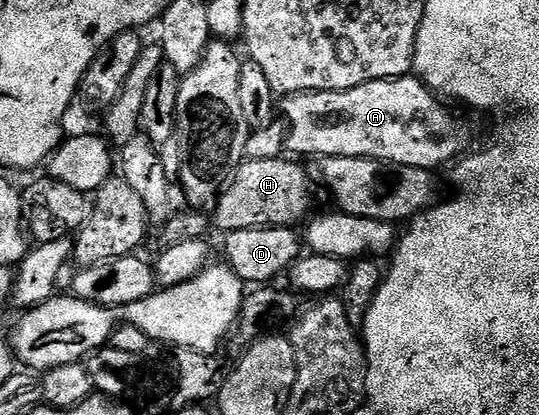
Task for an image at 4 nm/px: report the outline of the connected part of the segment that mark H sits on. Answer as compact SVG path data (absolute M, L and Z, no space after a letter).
M277 158L273 160L252 160L245 159L244 163L240 165L239 168L235 169L234 175L231 177L230 183L221 191L218 199L215 201L214 209L216 208L216 214L214 213L214 224L215 227L222 228L223 233L233 232L234 230L250 230L251 228L286 228L289 226L299 225L299 220L302 222L307 221L309 219L310 213L308 211L312 208L312 184L308 181L308 172L303 168L300 163L295 159L292 160L284 160L285 158Z

